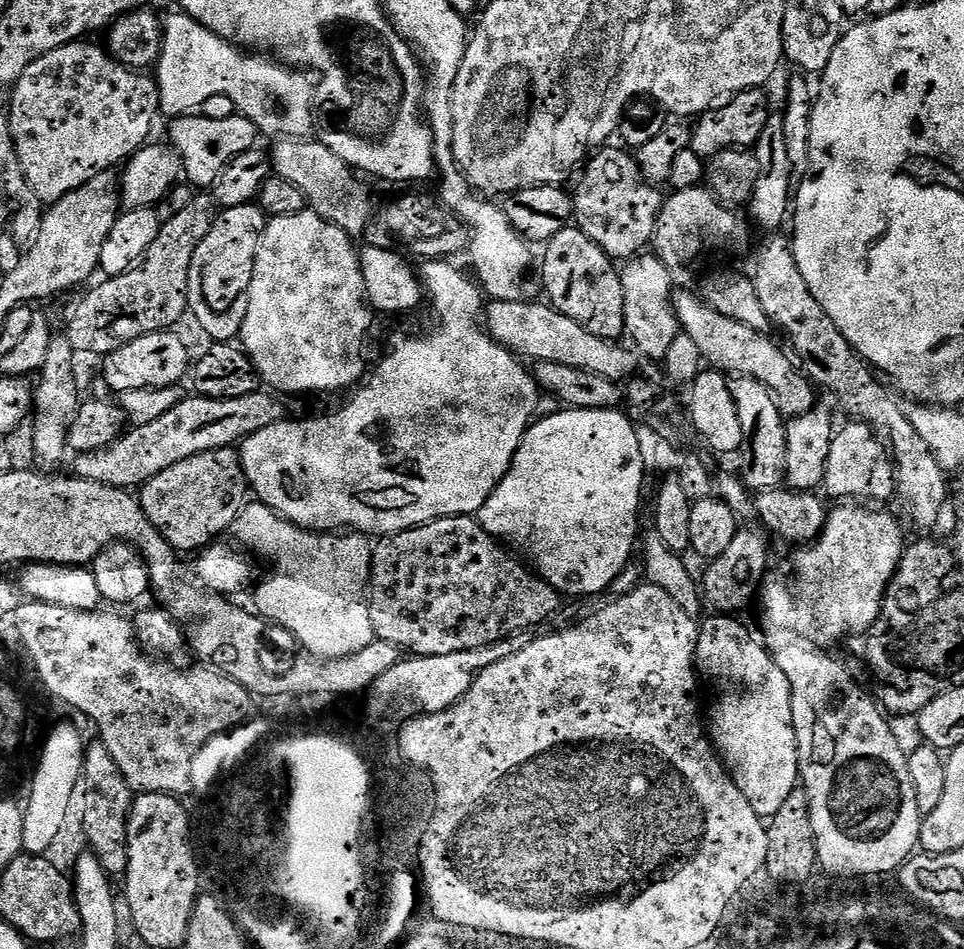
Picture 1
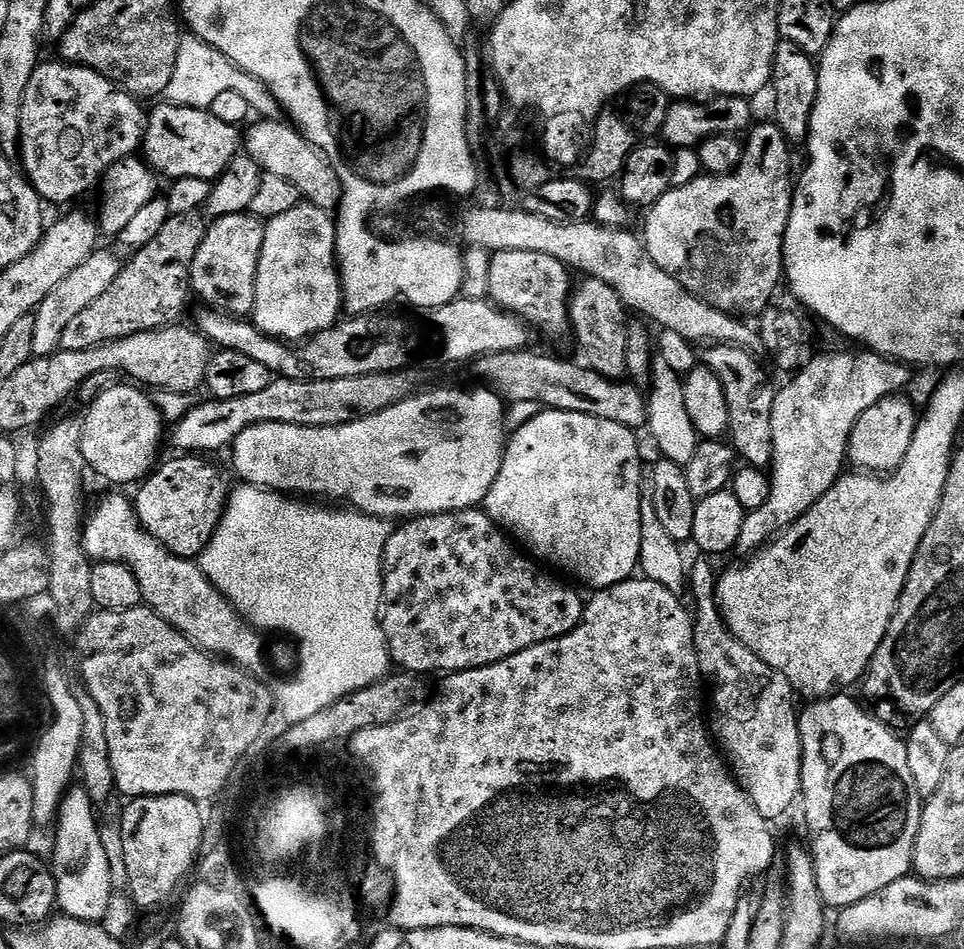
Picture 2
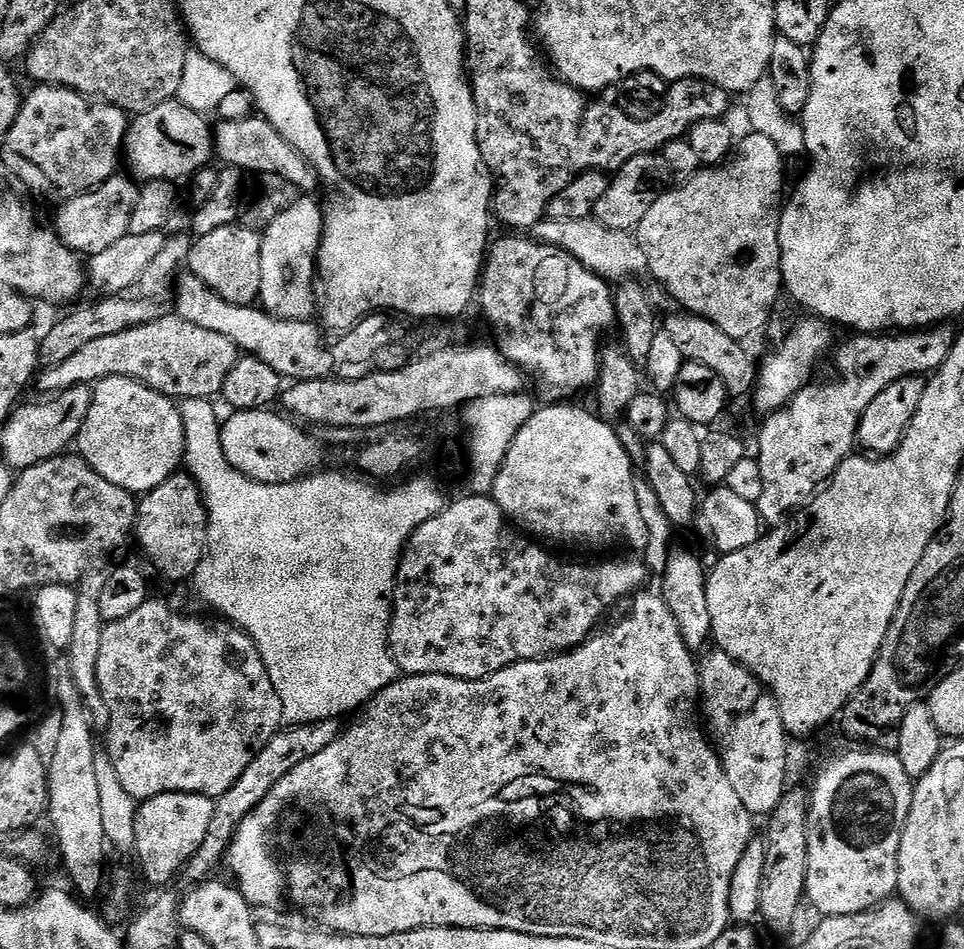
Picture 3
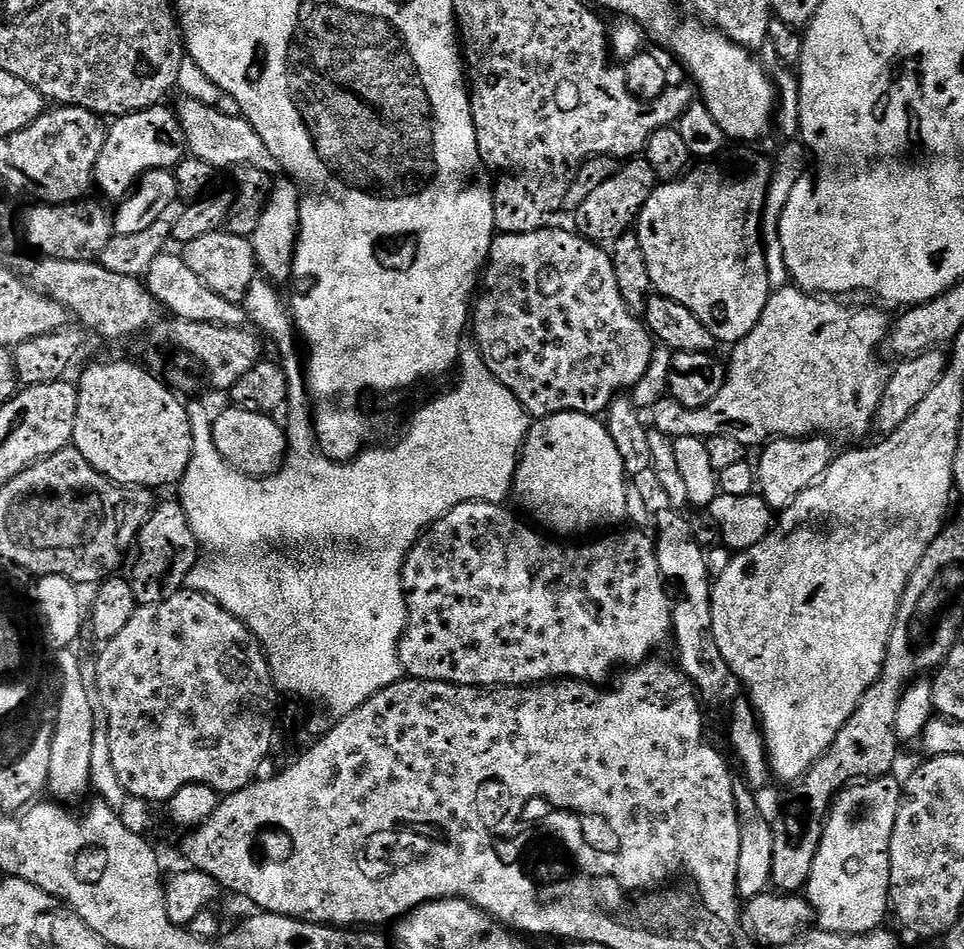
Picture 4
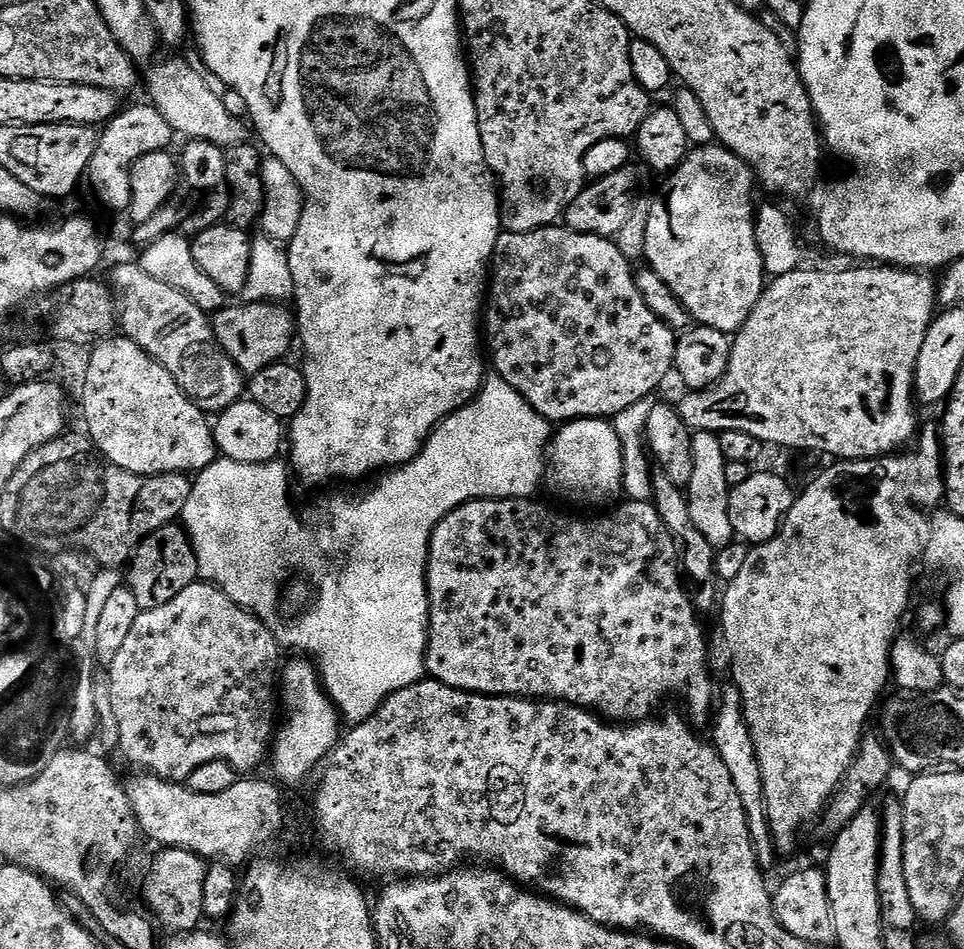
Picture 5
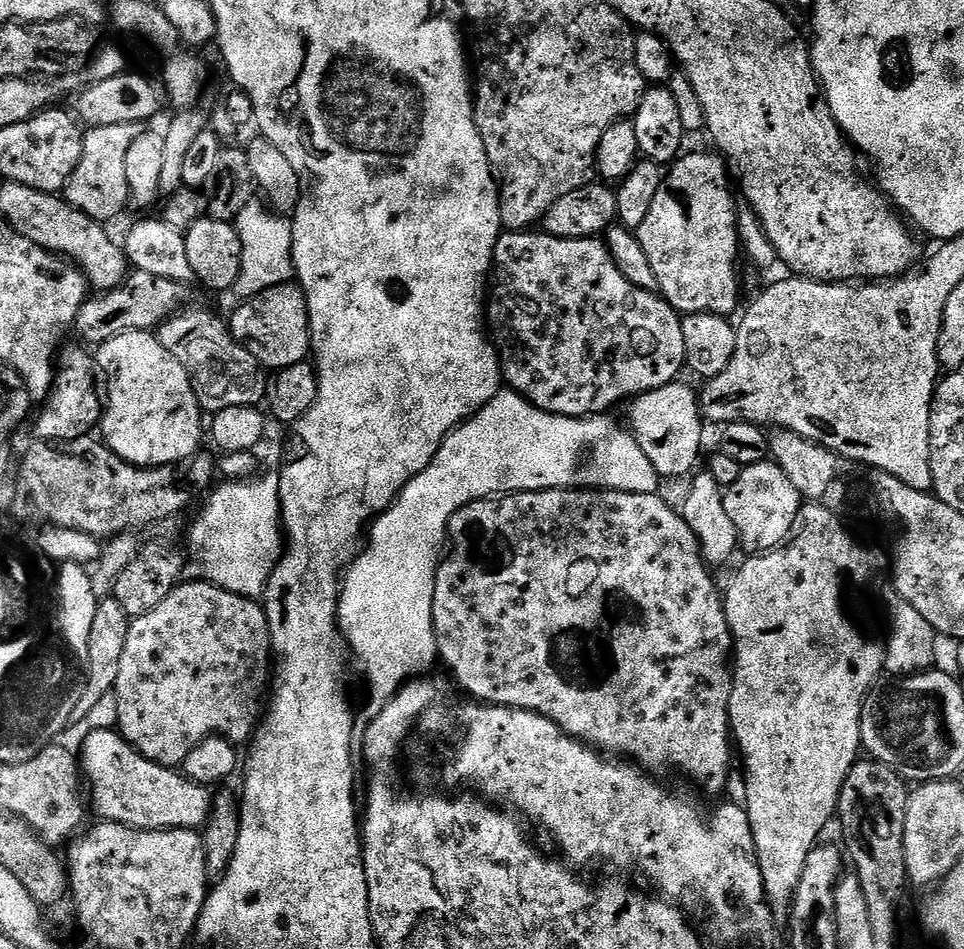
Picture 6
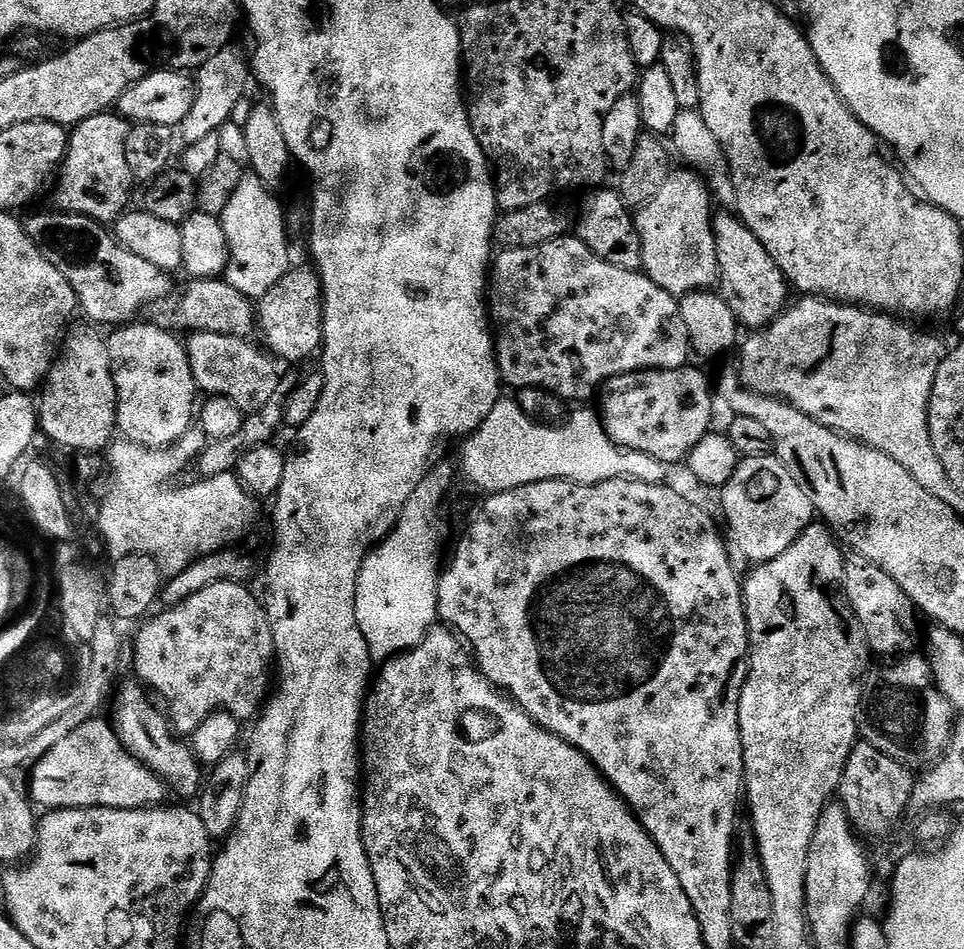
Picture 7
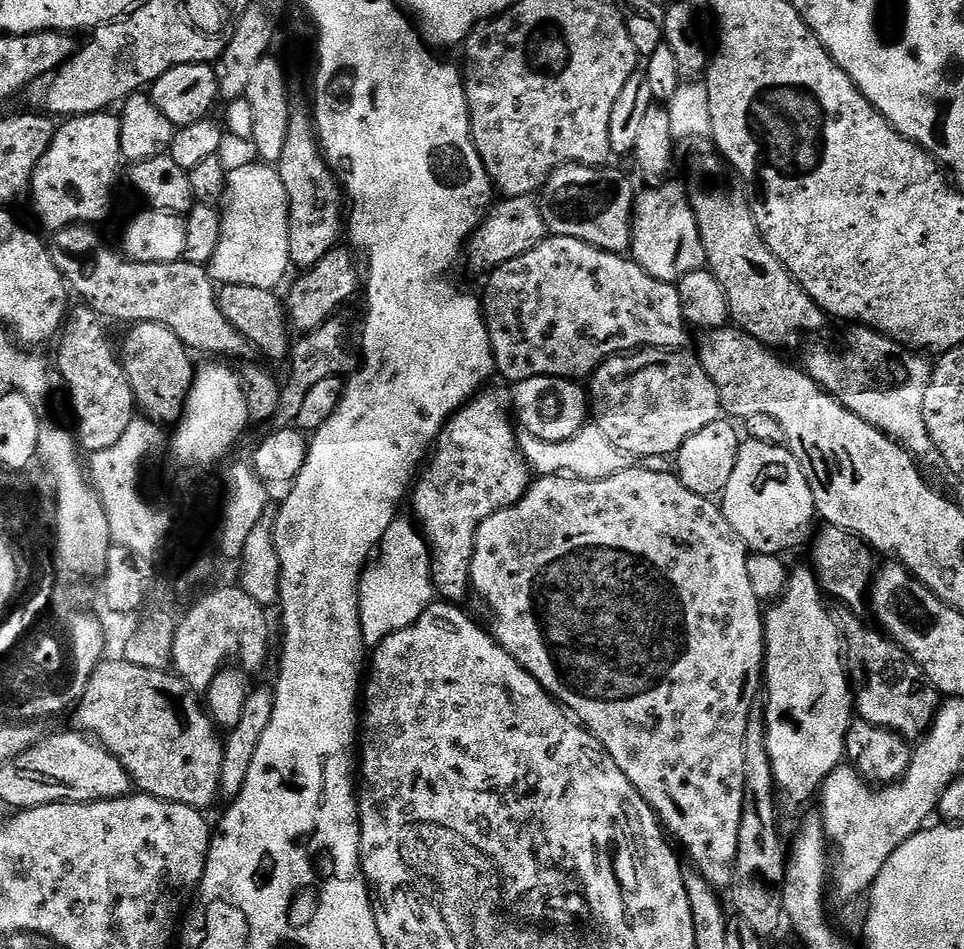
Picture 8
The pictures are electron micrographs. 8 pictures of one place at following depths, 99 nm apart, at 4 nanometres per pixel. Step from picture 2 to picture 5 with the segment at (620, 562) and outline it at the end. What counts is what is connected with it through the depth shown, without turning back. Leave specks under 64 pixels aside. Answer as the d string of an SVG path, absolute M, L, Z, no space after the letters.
M607 419L561 423L546 449L546 484L560 496L580 504L600 504L621 491L624 451L615 427Z

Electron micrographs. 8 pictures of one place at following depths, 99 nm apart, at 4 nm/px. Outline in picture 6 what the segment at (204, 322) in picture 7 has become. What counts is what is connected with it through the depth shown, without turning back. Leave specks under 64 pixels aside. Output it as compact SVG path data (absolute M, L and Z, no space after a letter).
M133 271L117 288L89 295L85 299L76 315L75 335L80 335L85 340L80 339L85 345L99 346L118 334L152 332L189 303L188 291L189 285L180 284L177 280L156 278L154 274Z

